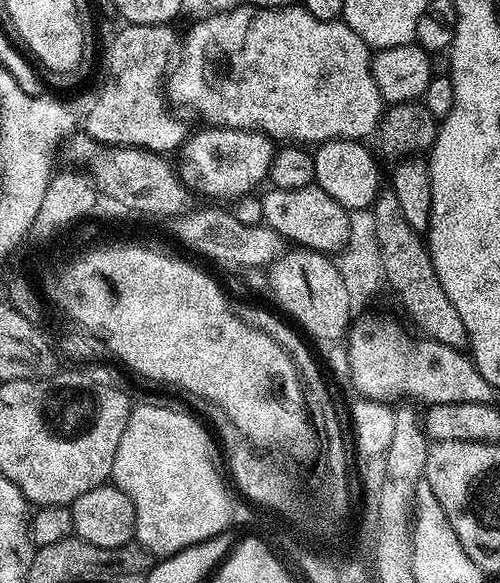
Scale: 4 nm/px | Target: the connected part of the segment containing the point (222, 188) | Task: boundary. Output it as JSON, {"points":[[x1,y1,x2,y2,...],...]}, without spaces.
{"points":[[204,127,204,132,190,135,181,149,181,176,192,189,200,188,209,196,238,198,256,191,259,183,268,179,276,145,265,132,250,132,240,128]]}

